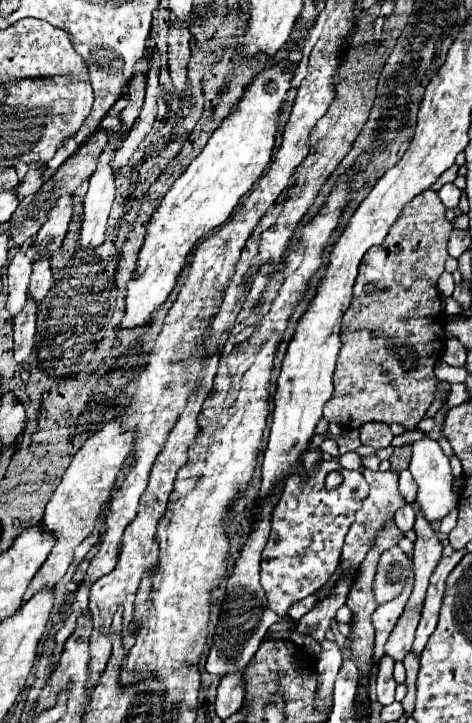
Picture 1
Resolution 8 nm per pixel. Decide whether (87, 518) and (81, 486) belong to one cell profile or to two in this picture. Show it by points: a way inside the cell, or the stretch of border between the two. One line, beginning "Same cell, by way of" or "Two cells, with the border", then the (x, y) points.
Same cell, by way of (84, 502)

